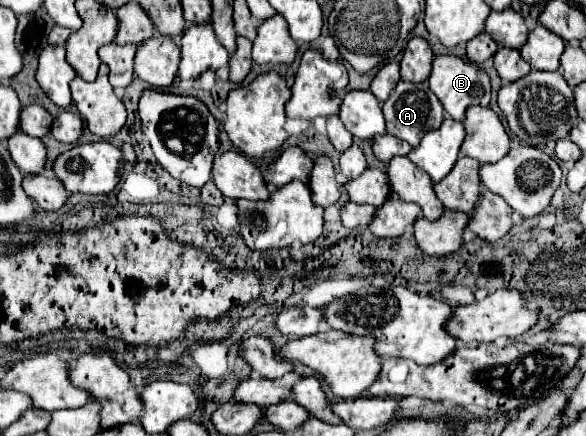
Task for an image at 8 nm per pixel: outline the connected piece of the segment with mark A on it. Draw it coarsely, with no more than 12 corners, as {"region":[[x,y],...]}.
{"region":[[399,81],[383,103],[387,133],[417,147],[439,129],[439,99]]}

